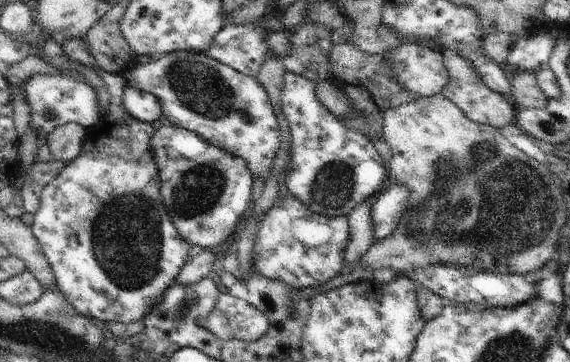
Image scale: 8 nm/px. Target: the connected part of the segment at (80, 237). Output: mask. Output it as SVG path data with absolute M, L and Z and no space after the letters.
M72 37L72 39L64 41L61 48L63 55L73 62L92 68L106 83L112 98L110 99L110 109L108 109L108 112L97 120L94 127L87 129L87 136L86 139L84 139L84 145L82 145L80 155L76 156L76 159L69 161L68 165L64 167L64 171L44 187L40 209L34 214L34 222L32 223L31 231L38 240L38 243L40 243L42 251L44 251L44 255L46 255L50 267L52 267L57 287L62 292L62 295L64 295L64 299L68 301L68 305L72 305L78 313L88 316L91 319L101 319L107 322L129 324L136 323L136 321L145 321L146 317L164 301L166 291L173 286L176 277L180 275L180 271L182 271L182 267L186 265L186 262L191 260L190 249L192 249L193 245L190 245L190 243L184 241L184 239L178 235L178 230L174 227L174 223L172 223L172 219L170 219L170 215L168 215L168 211L166 211L166 207L164 207L164 201L162 201L160 197L158 167L156 167L156 163L154 163L154 159L152 159L152 151L150 151L150 139L152 139L152 135L154 135L156 129L151 123L140 123L140 121L136 121L136 119L130 117L130 115L126 113L123 103L123 93L124 87L128 82L124 79L123 74L110 73L110 71L104 71L104 69L98 67L96 61L92 59L90 51L88 51L88 44L84 39L74 39L74 37Z

